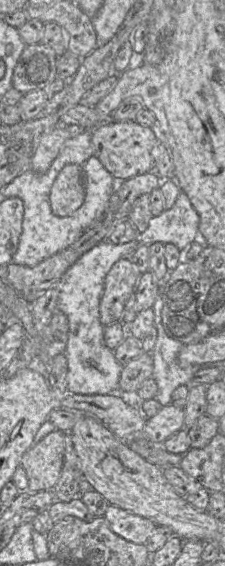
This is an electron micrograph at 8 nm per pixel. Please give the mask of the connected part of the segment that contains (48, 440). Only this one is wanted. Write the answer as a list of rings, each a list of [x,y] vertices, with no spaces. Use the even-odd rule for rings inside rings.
[[[56,430],[25,452],[20,463],[28,477],[25,491],[37,493],[56,485],[64,462],[65,436],[65,432]]]

